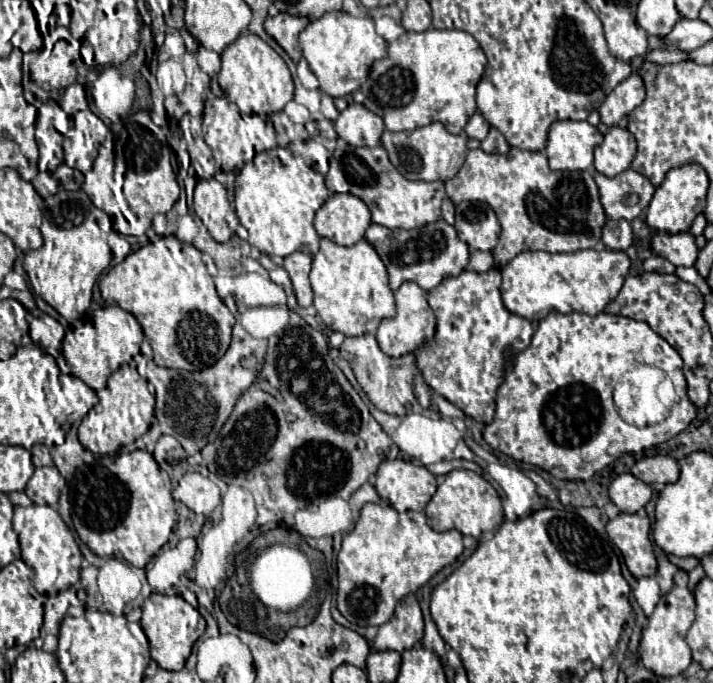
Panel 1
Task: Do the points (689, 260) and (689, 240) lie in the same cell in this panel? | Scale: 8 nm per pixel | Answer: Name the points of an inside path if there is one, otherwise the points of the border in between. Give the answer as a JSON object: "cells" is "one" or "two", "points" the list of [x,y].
{"cells":"one","points":[[690,250]]}

